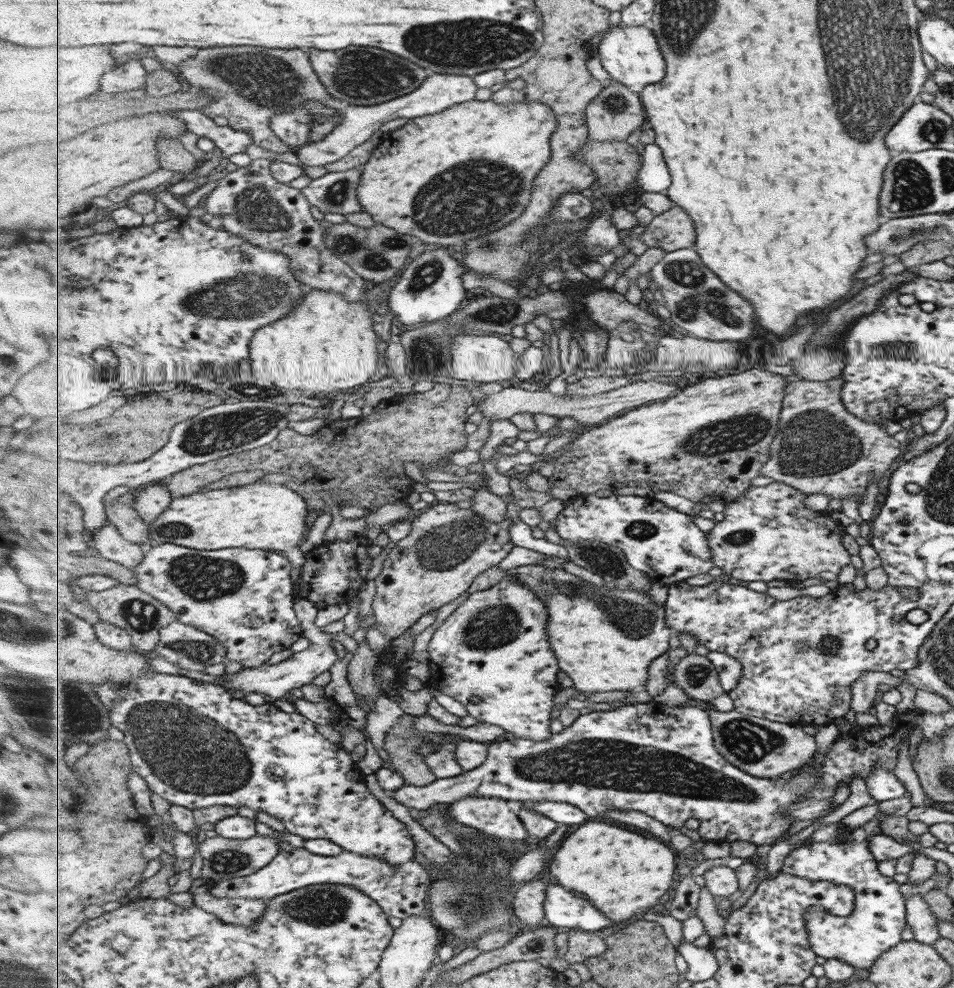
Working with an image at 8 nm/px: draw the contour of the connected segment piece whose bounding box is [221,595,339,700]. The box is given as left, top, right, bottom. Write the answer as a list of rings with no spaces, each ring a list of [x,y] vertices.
[[[295,595],[293,599],[293,610],[303,626],[303,634],[309,641],[309,646],[300,651],[290,655],[288,659],[281,661],[275,665],[263,664],[257,668],[244,668],[238,673],[232,675],[222,675],[224,683],[221,686],[234,688],[235,690],[242,690],[246,694],[249,692],[256,692],[258,694],[269,695],[275,700],[277,698],[283,698],[289,690],[295,690],[295,688],[301,688],[303,685],[311,684],[319,674],[327,672],[333,668],[333,665],[339,660],[335,648],[333,648],[333,642],[331,639],[333,635],[323,632],[321,627],[317,627],[314,624],[314,618],[318,611],[317,606],[305,596]]]

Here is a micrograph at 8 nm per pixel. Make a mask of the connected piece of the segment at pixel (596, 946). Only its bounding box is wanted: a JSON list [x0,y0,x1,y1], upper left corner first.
[546,929,607,972]

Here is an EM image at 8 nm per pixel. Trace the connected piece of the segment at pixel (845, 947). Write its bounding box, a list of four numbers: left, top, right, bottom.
[780,816,906,970]

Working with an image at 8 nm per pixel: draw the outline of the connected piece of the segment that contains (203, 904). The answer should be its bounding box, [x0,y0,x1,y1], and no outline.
[189,878,267,926]

